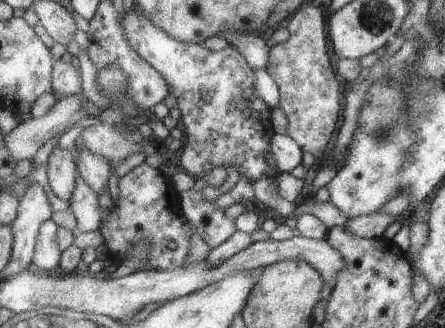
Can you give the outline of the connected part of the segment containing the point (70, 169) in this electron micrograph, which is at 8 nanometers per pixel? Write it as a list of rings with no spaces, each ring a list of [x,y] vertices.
[[[54,146],[45,165],[47,184],[49,184],[51,192],[61,200],[69,200],[73,188],[75,188],[77,175],[72,152]]]

